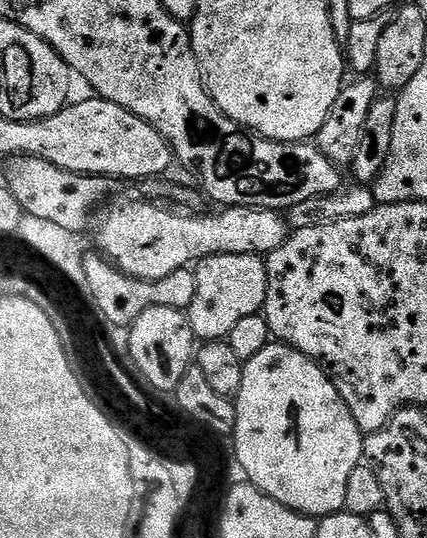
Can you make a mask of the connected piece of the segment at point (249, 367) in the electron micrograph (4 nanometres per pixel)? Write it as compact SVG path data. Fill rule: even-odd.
M271 341L256 357L245 360L234 408L236 429L232 436L232 455L247 480L260 485L269 491L270 497L302 515L323 517L345 508L348 477L352 477L352 469L360 466L364 459L364 433L356 425L348 405L344 405L336 385L319 364L286 343Z

